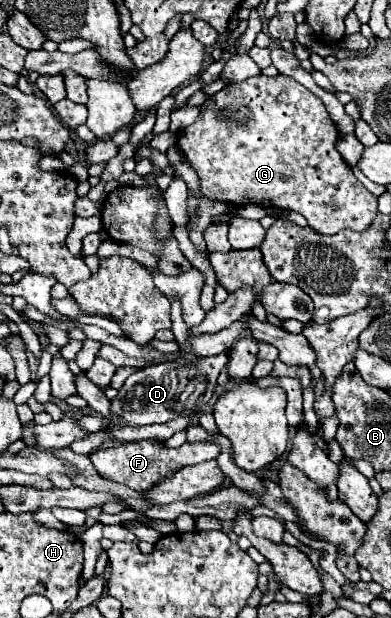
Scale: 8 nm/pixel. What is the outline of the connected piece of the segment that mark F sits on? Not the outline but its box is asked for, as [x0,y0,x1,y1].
[89,439,221,493]

